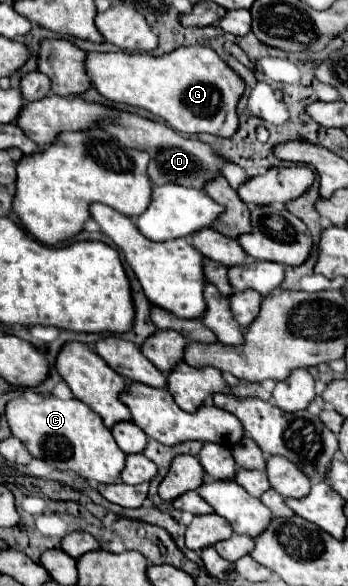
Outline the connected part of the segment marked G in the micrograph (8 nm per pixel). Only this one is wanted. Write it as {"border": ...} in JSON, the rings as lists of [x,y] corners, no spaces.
{"border":[[[185,46],[165,56],[129,52],[87,54],[87,74],[109,102],[145,108],[177,132],[209,132],[229,138],[239,128],[237,104],[245,82],[209,46]]]}

